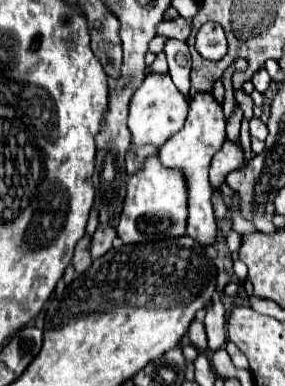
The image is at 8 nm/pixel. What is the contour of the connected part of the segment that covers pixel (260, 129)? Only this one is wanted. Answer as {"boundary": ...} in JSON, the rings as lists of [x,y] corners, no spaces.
{"boundary":[[[251,118],[251,122],[249,122],[249,132],[251,132],[251,136],[257,136],[259,140],[265,140],[267,138],[267,126],[265,126],[265,122],[261,120],[261,118]]]}

